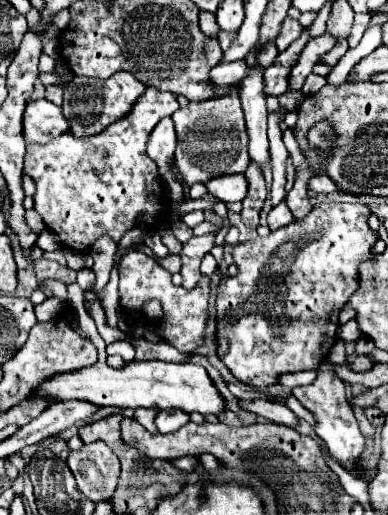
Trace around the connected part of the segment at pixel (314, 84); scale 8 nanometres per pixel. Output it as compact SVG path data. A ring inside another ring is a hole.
M311 73L307 76L302 91L306 96L311 95L311 93L316 93L321 87L326 85L326 83L327 80L325 77Z

